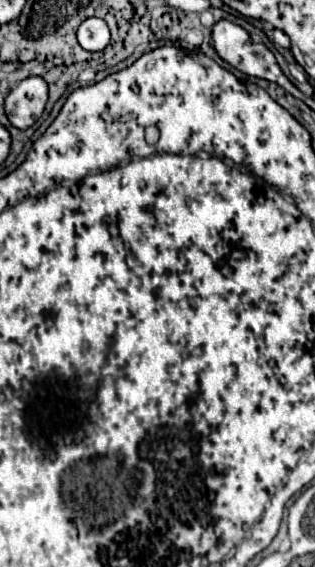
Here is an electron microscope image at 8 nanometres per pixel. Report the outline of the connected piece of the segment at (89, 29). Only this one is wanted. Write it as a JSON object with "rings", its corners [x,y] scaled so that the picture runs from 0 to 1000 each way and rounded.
{"rings":[[[283,30],[244,55],[244,72],[270,90],[327,90],[346,76],[346,48],[314,30]]]}

